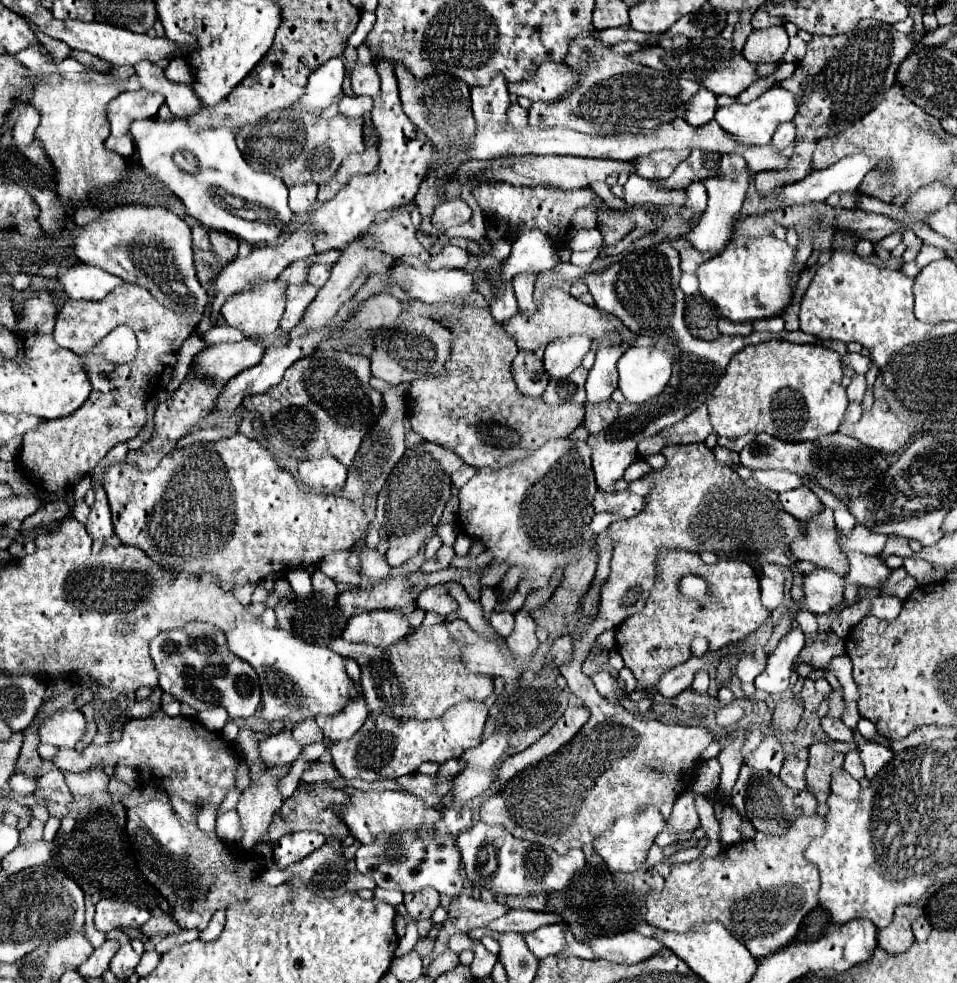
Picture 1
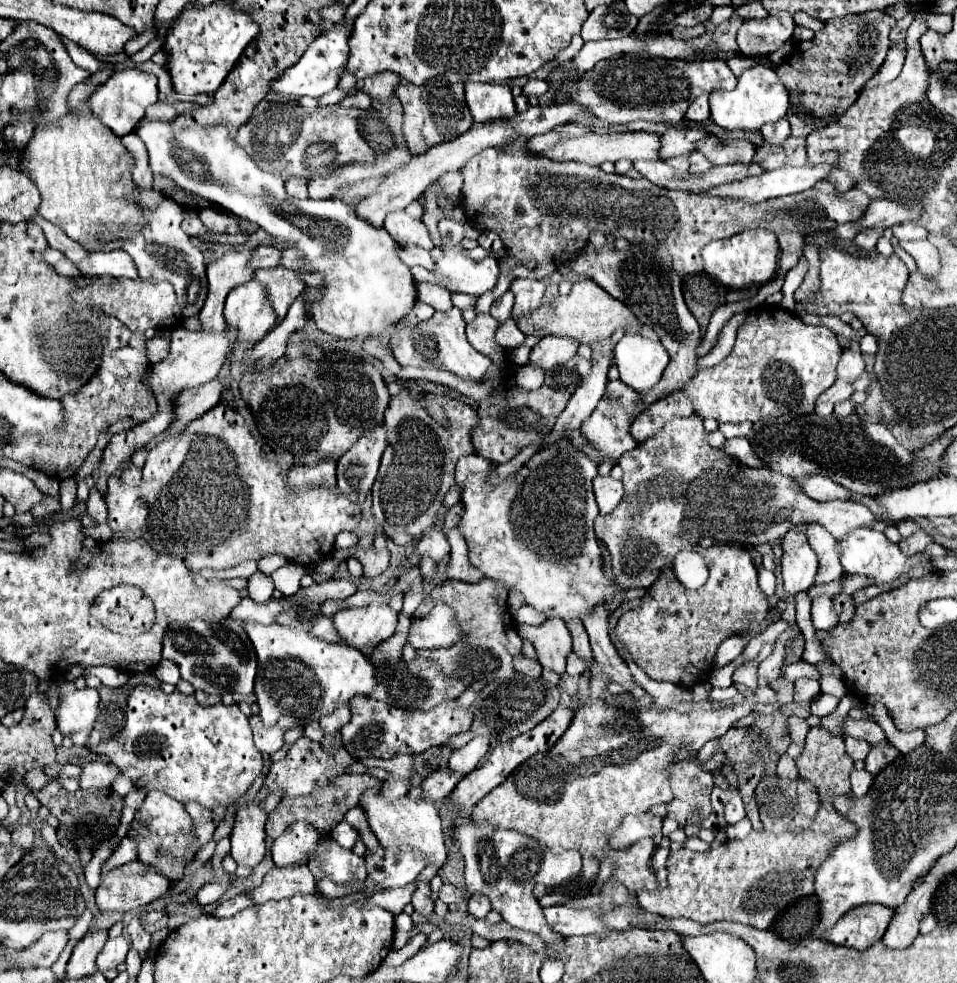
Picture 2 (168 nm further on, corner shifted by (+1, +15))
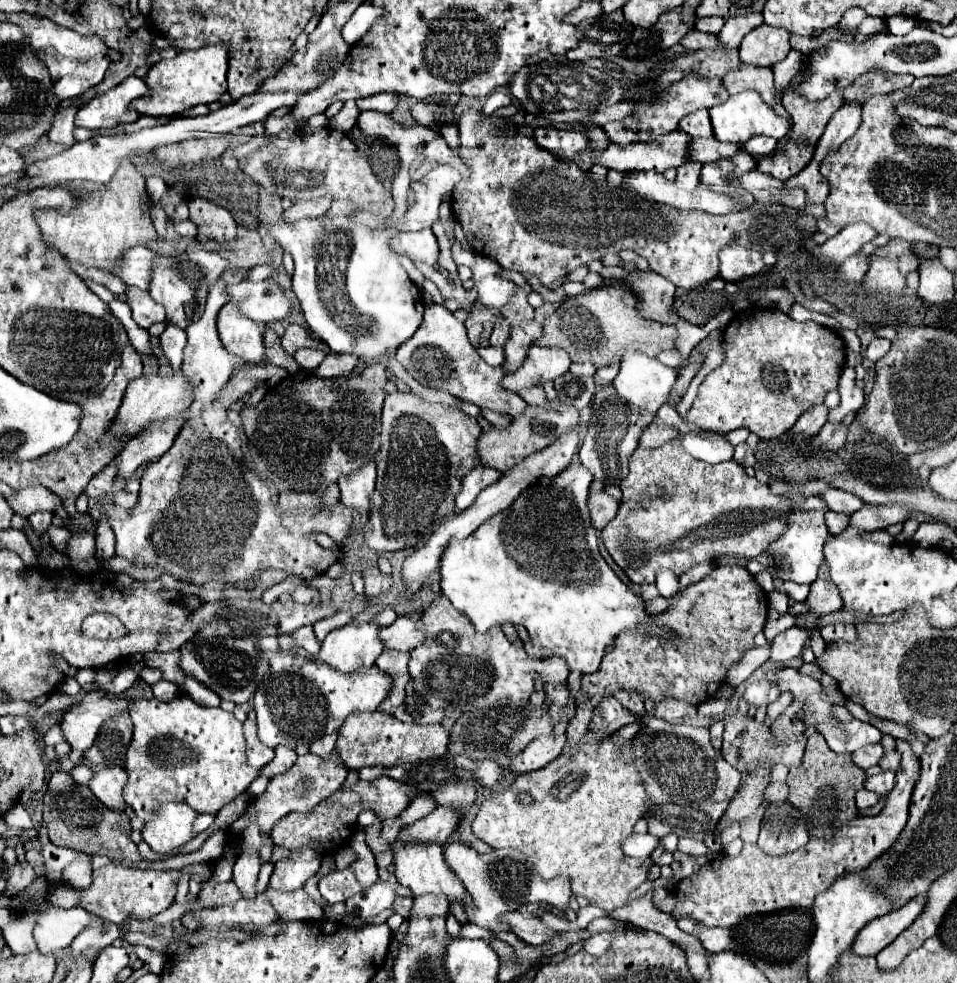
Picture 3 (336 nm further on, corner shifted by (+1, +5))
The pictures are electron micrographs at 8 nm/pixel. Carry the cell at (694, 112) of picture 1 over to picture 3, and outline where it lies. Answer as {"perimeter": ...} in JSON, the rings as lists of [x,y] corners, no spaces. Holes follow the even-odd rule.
{"perimeter":[[[698,109],[690,115],[686,115],[680,121],[680,129],[688,133],[690,137],[712,137],[712,125],[708,117],[708,109]]]}

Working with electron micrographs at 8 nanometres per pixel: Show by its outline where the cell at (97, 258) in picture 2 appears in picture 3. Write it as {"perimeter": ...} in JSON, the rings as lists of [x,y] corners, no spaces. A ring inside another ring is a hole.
{"perimeter":[[[132,247],[124,253],[122,261],[118,267],[114,267],[114,275],[118,275],[126,285],[136,285],[140,289],[148,289],[150,287],[150,275],[152,275],[152,267],[154,263],[160,259],[162,255],[150,251],[148,247]]]}

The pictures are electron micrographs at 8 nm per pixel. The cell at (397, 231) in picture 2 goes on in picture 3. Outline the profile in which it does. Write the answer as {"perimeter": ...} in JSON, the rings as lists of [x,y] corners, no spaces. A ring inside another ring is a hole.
{"perimeter":[[[422,229],[416,233],[398,233],[392,237],[392,249],[400,255],[410,257],[414,263],[436,265],[438,261],[438,243],[432,229]]]}

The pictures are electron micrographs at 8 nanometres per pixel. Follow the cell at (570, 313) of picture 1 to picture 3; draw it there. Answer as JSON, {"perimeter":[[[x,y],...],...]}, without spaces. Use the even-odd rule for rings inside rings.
{"perimeter":[[[596,287],[582,295],[568,297],[562,307],[554,311],[544,323],[544,337],[536,345],[562,347],[568,351],[574,363],[592,361],[594,367],[606,367],[618,363],[626,351],[642,351],[650,357],[658,357],[660,351],[676,349],[678,329],[674,325],[654,323],[644,319],[636,307],[638,297],[626,287]]]}

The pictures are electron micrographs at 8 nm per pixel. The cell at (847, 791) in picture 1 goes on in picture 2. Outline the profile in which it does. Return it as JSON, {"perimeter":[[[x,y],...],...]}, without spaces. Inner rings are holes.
{"perimeter":[[[854,769],[850,773],[850,781],[852,781],[852,795],[854,797],[862,797],[868,793],[870,785],[872,785],[872,775],[868,771],[858,771]]]}

